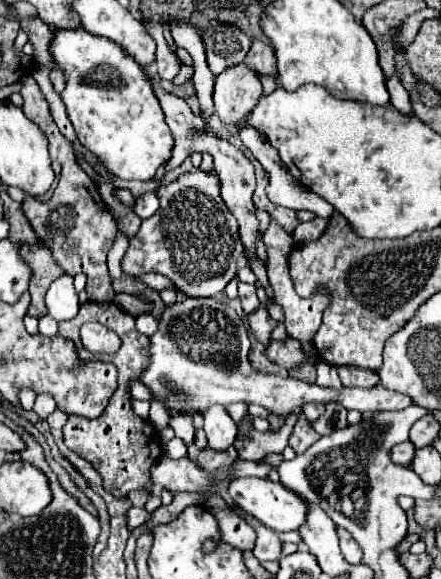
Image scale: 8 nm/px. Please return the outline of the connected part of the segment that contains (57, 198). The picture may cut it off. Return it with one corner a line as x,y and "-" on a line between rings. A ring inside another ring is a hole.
32,75
22,77
20,85
22,85
20,93
24,97
24,113
44,131
44,135
48,137
48,143
50,143
48,145
50,157
62,165
62,177
60,177
58,187
52,193
52,199
46,203
22,201
22,211
24,211
26,219
30,221
40,243
44,243
52,251
52,257
60,265
60,269
72,277
78,273
84,273
88,277
88,281
86,281
88,297
98,303
112,303
116,293
110,283
110,275
108,275
108,267
106,267
106,253
110,251
110,247
114,243
116,223
114,223
106,203
100,197
96,183
76,163
72,143
58,131
56,123
52,121
46,97
42,95
34,77

